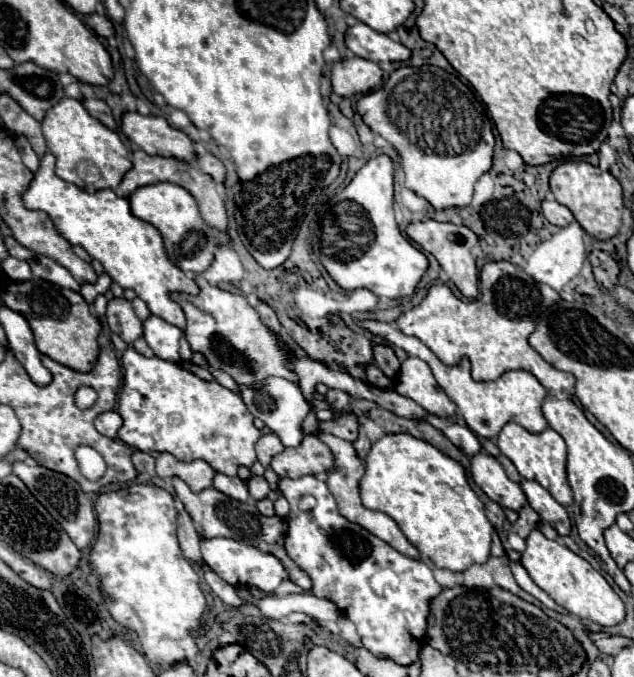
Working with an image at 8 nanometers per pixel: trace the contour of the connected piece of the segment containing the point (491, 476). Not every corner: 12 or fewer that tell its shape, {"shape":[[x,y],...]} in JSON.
{"shape":[[489,454],[471,458],[475,484],[501,508],[527,506],[521,486]]}

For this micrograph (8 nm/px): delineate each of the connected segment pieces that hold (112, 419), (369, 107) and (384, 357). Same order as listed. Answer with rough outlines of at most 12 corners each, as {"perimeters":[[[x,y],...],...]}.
{"perimeters":[[[115,410],[99,414],[95,428],[117,438],[123,418]],[[437,66],[357,102],[405,188],[469,206],[495,138],[479,96]],[[373,346],[375,364],[395,386],[401,366],[389,346]]]}

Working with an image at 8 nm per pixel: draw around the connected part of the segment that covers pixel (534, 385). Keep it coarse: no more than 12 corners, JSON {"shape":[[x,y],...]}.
{"shape":[[395,322],[357,324],[425,360],[473,434],[495,438],[507,422],[547,428],[547,390],[511,370],[475,382],[463,358],[445,366]]}

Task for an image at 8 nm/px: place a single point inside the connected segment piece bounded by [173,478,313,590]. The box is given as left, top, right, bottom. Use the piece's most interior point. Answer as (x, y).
(215, 515)

